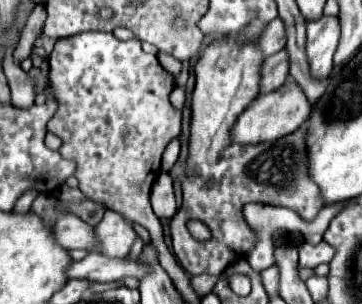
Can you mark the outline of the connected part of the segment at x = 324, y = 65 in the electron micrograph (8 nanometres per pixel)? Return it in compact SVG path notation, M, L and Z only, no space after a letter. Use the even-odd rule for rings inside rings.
M323 17L323 21L307 23L307 61L311 69L311 79L327 79L331 75L337 41L337 17Z

